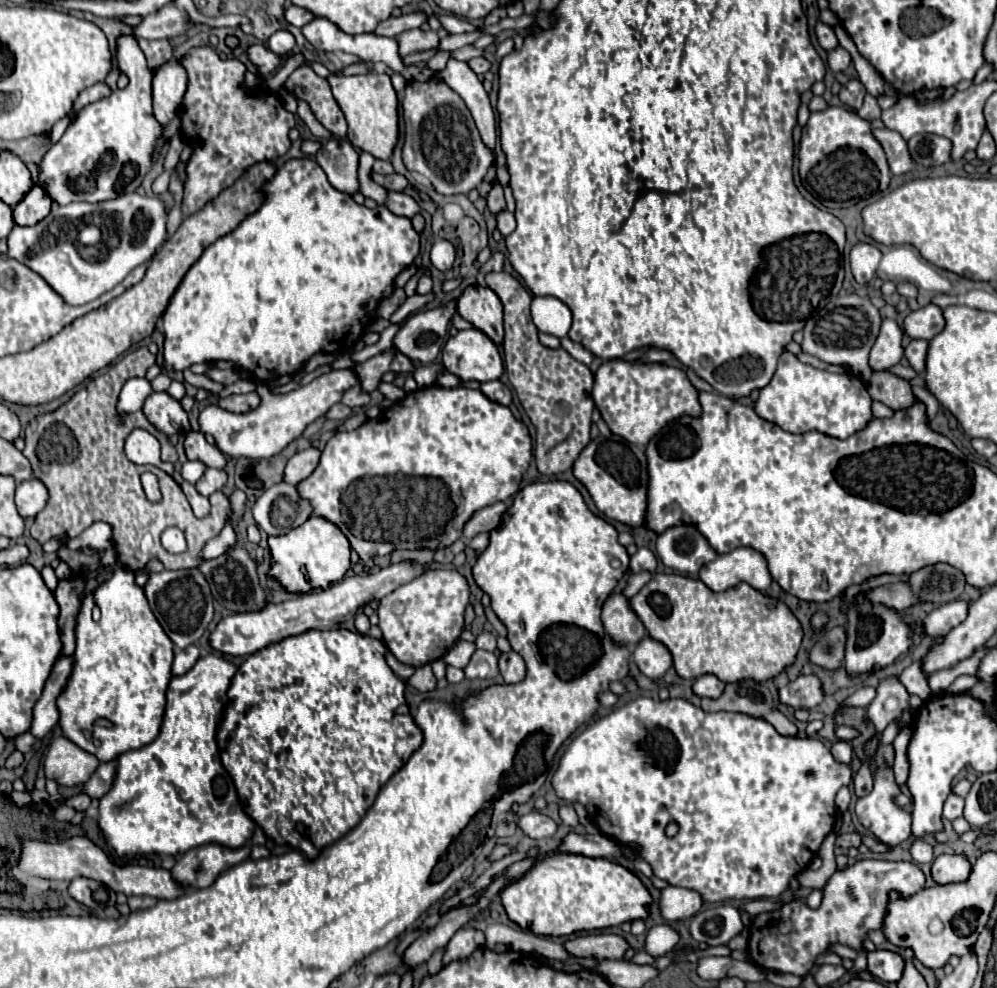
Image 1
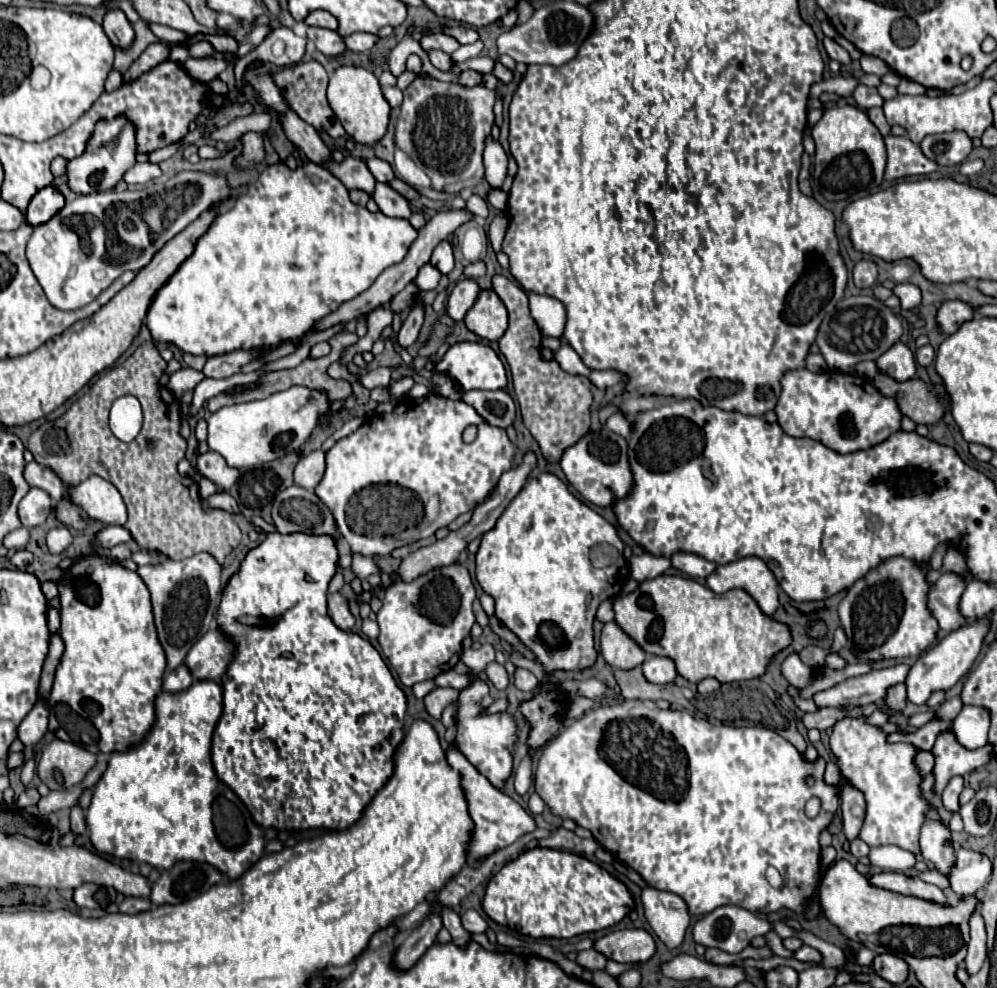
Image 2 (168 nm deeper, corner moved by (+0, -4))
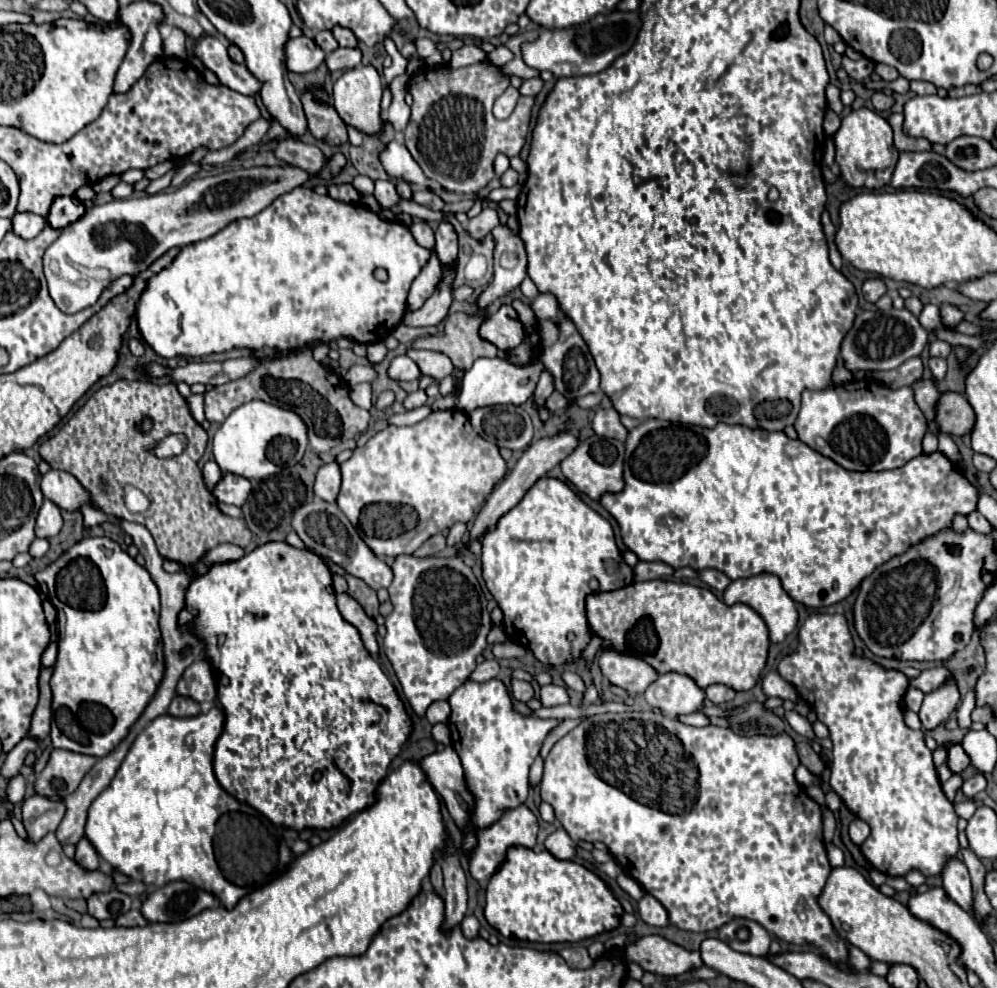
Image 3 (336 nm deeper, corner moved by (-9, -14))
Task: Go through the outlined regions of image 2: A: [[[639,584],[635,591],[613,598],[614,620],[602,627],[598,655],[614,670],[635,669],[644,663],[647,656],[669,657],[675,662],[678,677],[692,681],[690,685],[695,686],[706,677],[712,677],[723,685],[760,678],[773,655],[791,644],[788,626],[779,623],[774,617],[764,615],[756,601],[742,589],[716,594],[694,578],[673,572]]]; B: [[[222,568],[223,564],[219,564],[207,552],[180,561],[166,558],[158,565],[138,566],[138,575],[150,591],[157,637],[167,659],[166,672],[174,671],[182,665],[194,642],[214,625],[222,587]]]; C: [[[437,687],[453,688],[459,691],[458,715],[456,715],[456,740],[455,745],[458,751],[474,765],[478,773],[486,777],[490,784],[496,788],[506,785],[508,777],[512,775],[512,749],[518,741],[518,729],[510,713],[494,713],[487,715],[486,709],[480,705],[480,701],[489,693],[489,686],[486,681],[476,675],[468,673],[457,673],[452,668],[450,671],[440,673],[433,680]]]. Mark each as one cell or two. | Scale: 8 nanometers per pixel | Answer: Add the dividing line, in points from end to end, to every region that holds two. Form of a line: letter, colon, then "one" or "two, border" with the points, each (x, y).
A: two, border (613, 622), (631, 638), (647, 655)
B: one
C: one

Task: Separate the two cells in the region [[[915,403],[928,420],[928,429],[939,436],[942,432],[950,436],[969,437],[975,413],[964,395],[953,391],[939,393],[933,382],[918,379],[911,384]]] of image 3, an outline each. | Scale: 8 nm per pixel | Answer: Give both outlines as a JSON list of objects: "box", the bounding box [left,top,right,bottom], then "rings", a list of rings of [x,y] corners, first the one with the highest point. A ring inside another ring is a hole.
[{"box":[911,379,941,436],"rings":[[[918,379],[911,384],[912,391],[915,398],[915,403],[919,406],[919,409],[925,414],[925,418],[928,420],[928,429],[939,436],[941,432],[938,431],[935,426],[935,406],[939,399],[940,393],[936,389],[933,382],[927,379]]]},{"box":[934,391,975,438],"rings":[[[945,391],[936,403],[934,422],[943,434],[967,438],[975,424],[975,413],[964,395]]]}]

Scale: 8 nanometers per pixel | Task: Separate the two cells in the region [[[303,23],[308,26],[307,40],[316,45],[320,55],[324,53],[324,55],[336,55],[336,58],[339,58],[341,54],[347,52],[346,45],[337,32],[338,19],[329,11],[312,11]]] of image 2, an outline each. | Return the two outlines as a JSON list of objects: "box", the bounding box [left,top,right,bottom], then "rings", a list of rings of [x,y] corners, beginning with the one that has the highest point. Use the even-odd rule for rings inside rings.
[{"box":[303,10,339,31],"rings":[[[323,10],[312,11],[303,23],[307,26],[322,27],[332,31],[337,31],[339,26],[338,19],[329,11]]]},{"box":[307,26,347,58],"rings":[[[316,26],[307,28],[307,40],[316,45],[320,55],[324,53],[324,55],[336,55],[336,58],[339,58],[341,54],[347,52],[346,45],[337,31]]]}]

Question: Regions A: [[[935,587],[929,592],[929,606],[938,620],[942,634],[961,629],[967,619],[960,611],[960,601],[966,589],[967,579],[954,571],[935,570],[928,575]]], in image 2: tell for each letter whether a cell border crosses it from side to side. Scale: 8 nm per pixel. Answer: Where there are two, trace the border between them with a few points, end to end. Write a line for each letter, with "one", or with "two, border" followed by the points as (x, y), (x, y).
A: one

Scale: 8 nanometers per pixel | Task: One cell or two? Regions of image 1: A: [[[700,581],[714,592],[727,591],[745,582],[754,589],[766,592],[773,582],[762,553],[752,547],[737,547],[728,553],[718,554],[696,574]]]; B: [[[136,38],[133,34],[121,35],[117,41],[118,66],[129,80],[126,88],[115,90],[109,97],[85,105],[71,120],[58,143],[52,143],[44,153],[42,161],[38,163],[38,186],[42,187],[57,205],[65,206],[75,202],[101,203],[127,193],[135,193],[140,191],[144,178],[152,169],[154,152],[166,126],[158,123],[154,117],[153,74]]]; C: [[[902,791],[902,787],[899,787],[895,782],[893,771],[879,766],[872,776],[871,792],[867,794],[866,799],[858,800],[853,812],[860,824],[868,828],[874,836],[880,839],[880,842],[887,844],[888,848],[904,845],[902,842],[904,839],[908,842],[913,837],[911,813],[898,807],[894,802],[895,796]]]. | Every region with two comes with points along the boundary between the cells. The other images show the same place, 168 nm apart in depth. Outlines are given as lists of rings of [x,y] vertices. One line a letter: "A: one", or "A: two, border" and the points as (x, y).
A: one
B: one
C: one

